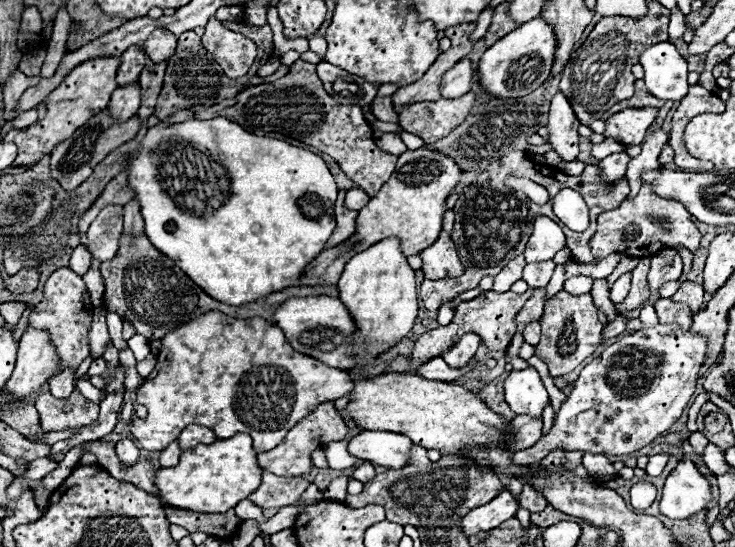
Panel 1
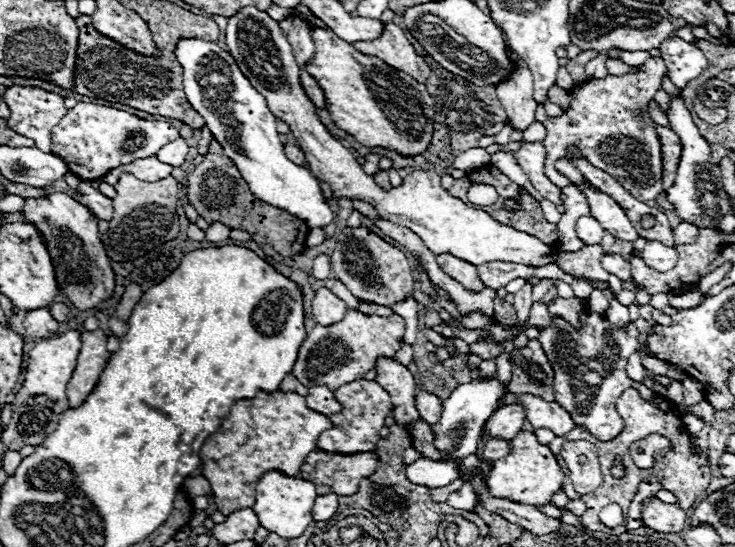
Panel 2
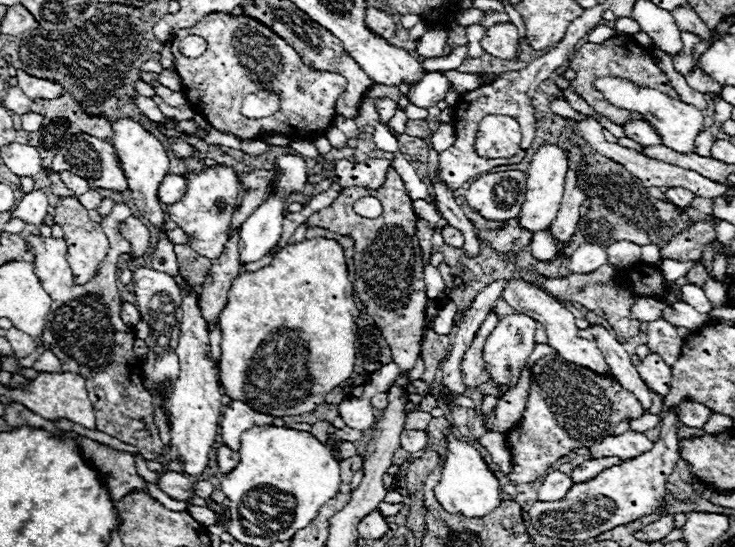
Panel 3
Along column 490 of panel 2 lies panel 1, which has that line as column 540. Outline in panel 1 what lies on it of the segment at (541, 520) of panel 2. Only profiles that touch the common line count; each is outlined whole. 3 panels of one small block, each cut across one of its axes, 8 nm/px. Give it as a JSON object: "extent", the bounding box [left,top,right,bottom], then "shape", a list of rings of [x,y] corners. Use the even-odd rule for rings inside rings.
{"extent":[518,482,548,514],"shape":[[[524,482],[524,488],[522,488],[522,494],[518,496],[518,502],[520,502],[522,508],[530,510],[532,514],[534,514],[534,512],[542,512],[542,510],[548,506],[546,498],[542,498],[542,496],[540,496],[530,484],[526,484],[526,482]]]}

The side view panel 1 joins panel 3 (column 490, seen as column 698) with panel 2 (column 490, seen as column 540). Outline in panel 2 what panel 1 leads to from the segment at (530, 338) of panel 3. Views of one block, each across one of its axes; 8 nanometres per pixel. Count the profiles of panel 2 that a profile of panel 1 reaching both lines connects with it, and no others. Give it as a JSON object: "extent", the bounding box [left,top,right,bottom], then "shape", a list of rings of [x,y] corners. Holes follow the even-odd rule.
{"extent":[484,438,512,462],"shape":[[[490,438],[490,440],[486,442],[484,456],[486,456],[488,460],[492,460],[492,462],[494,462],[496,458],[502,458],[502,456],[510,454],[510,450],[512,450],[510,440],[506,440],[506,438]]]}

